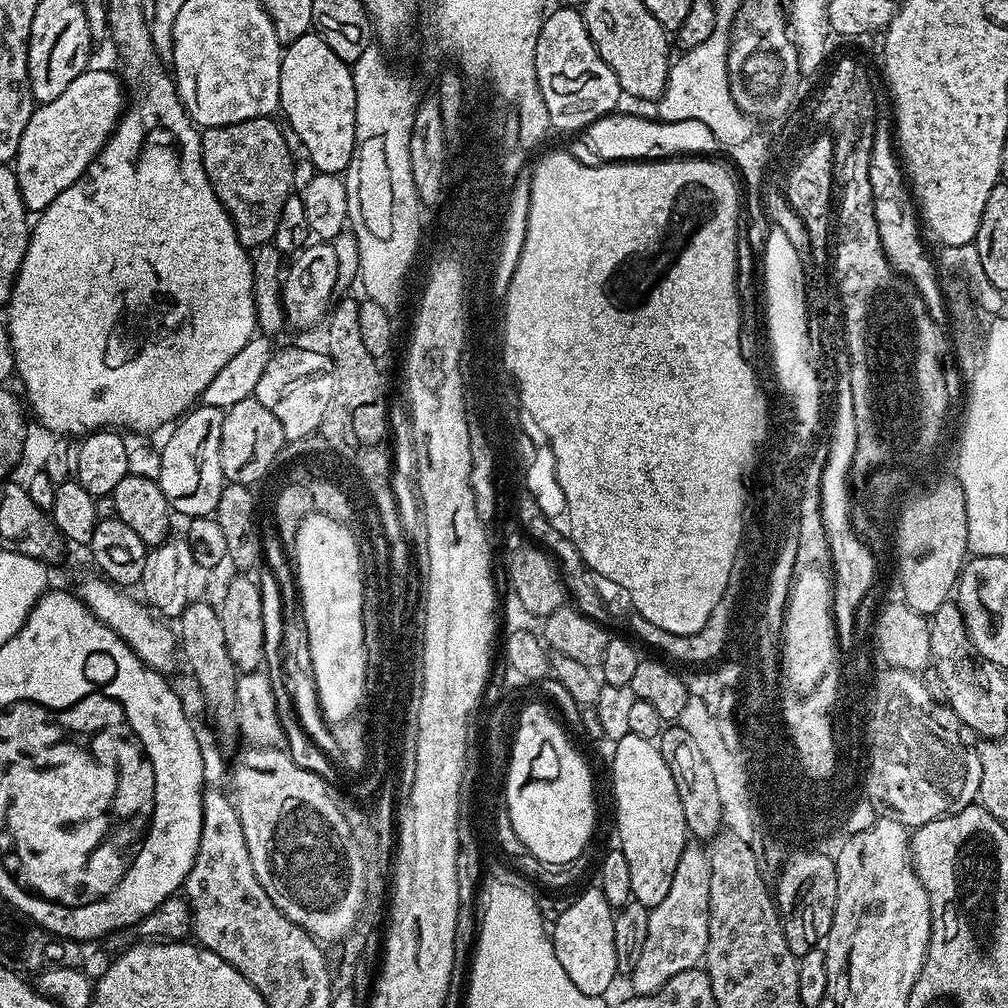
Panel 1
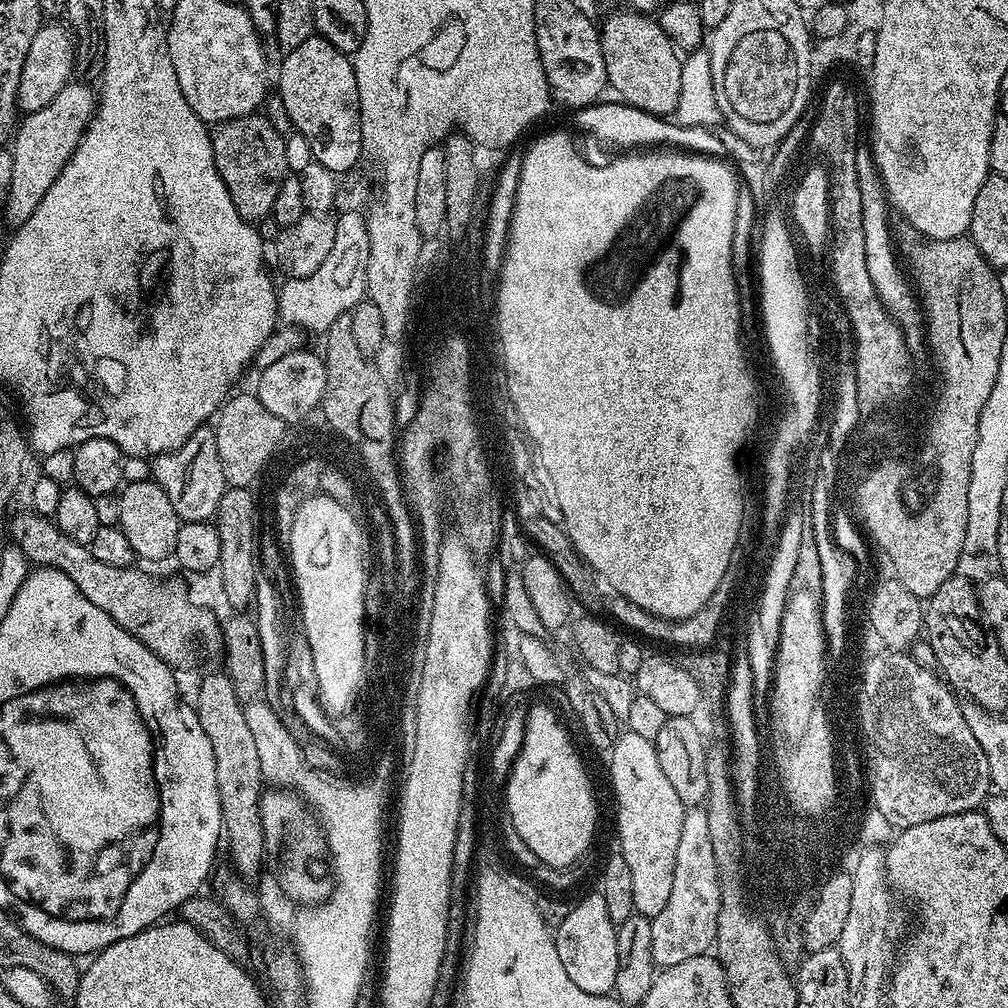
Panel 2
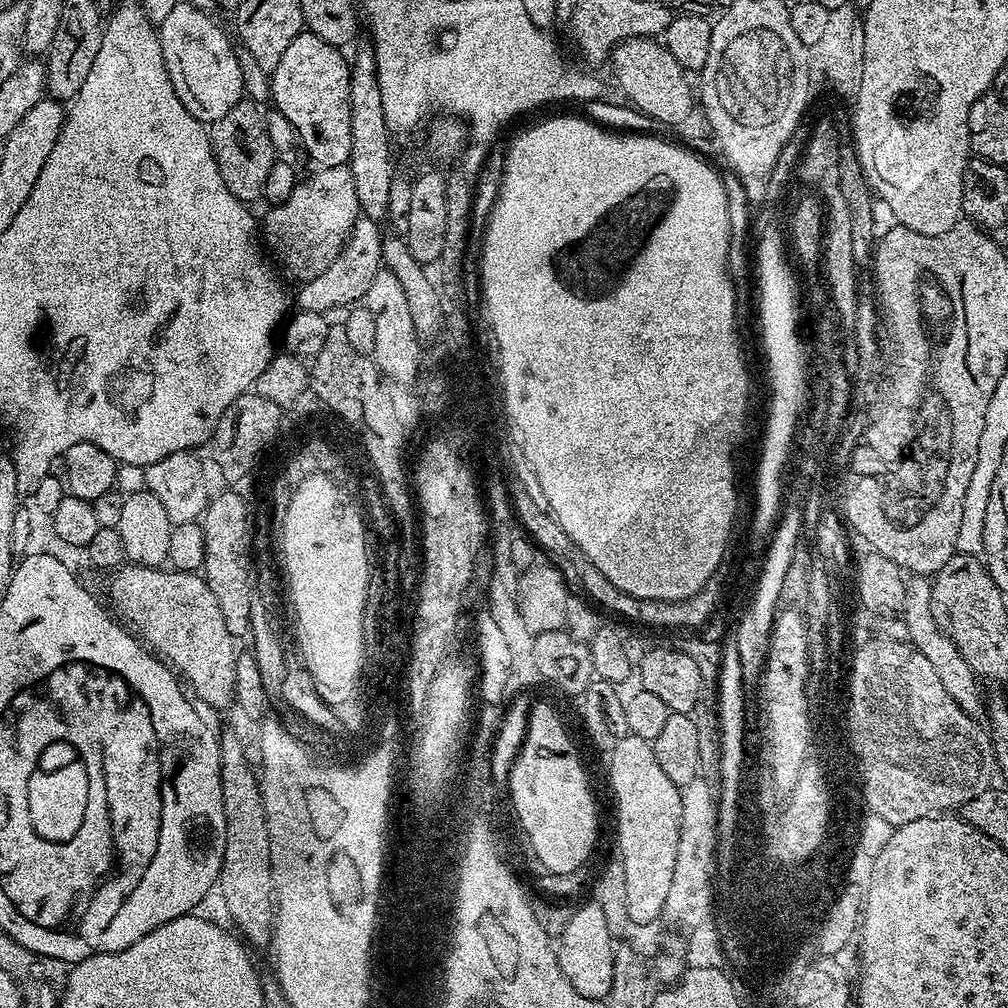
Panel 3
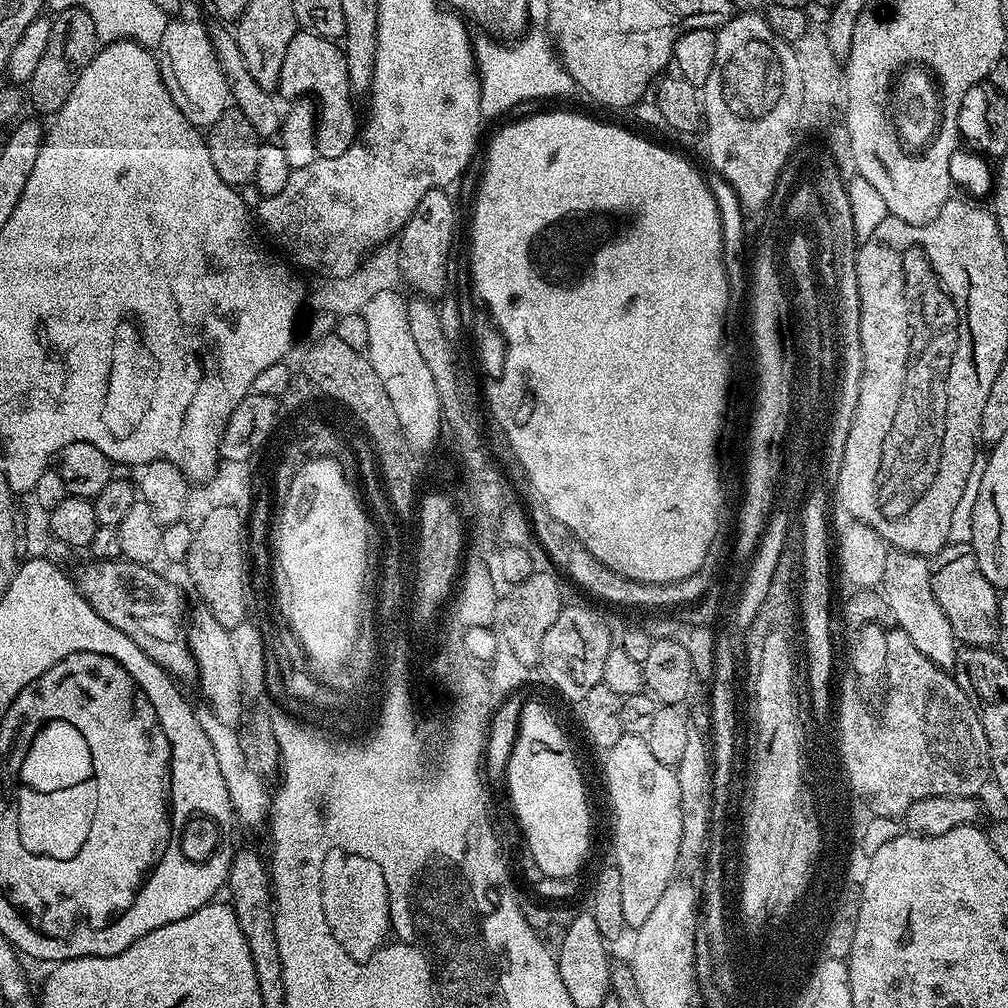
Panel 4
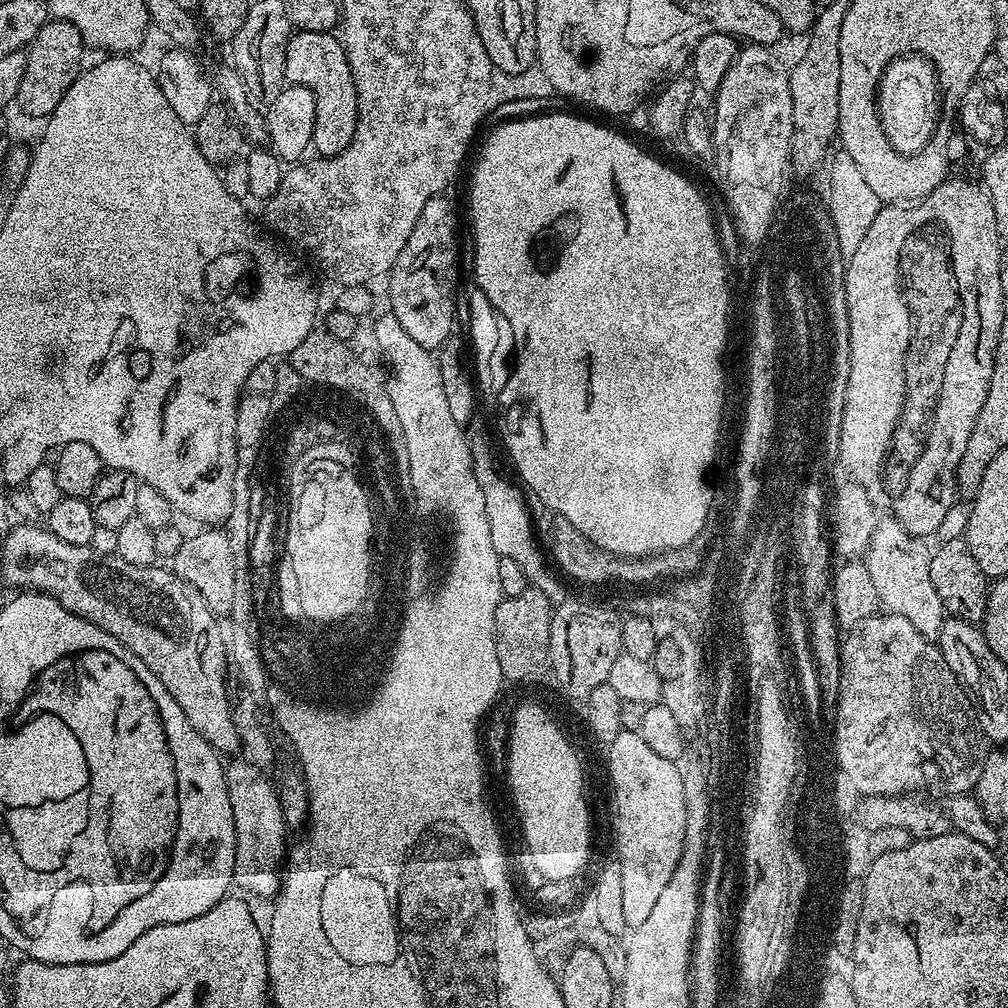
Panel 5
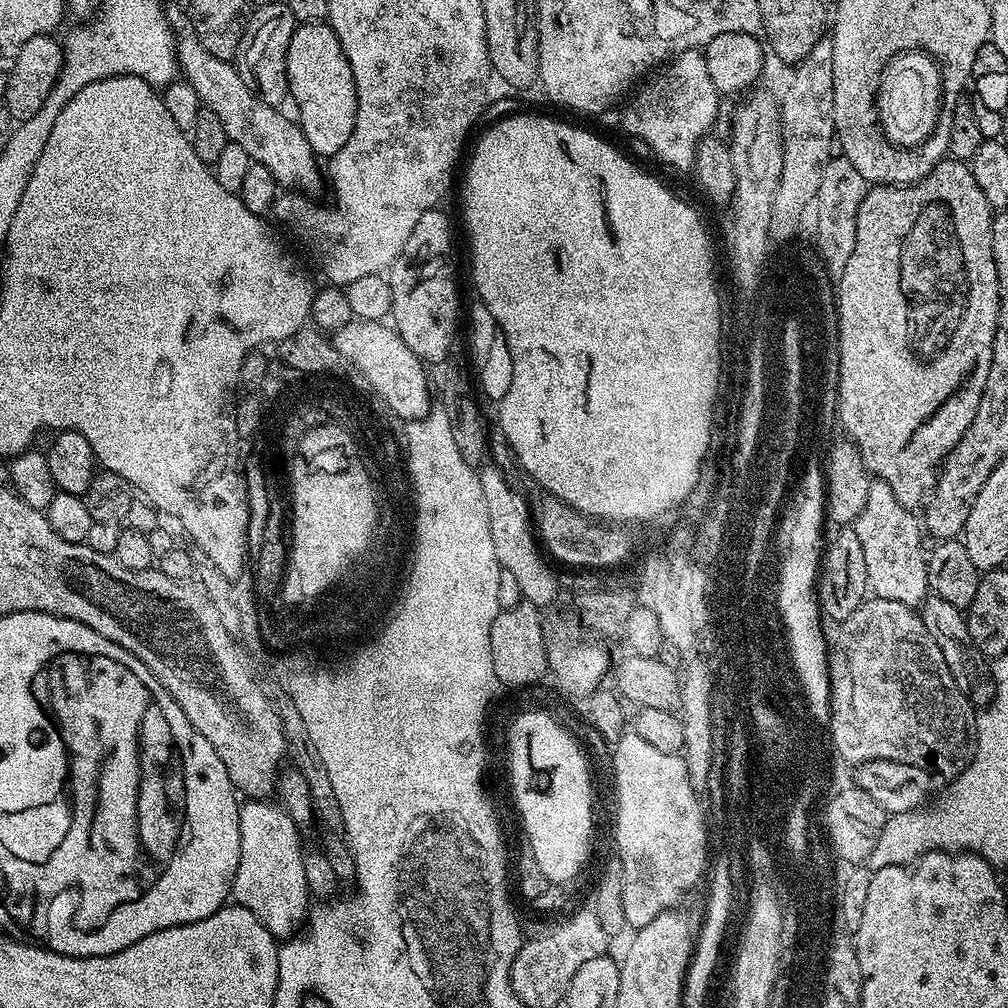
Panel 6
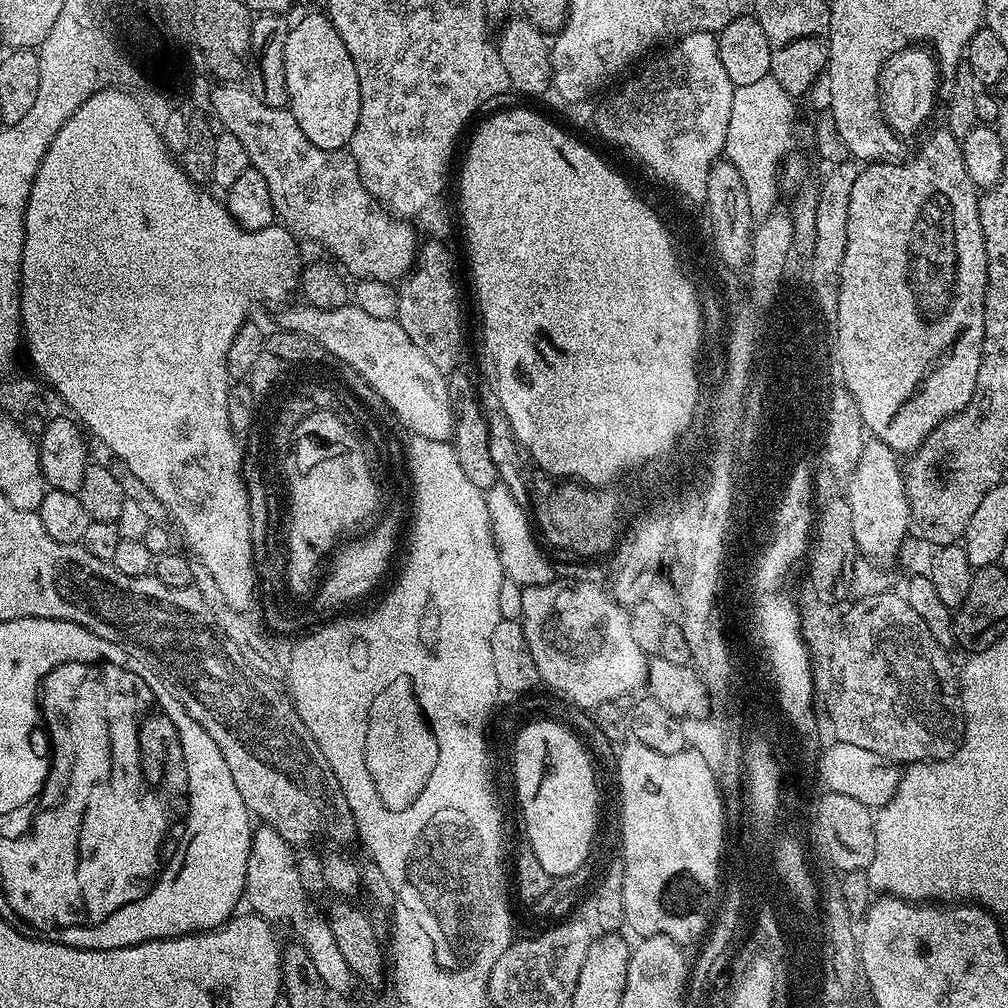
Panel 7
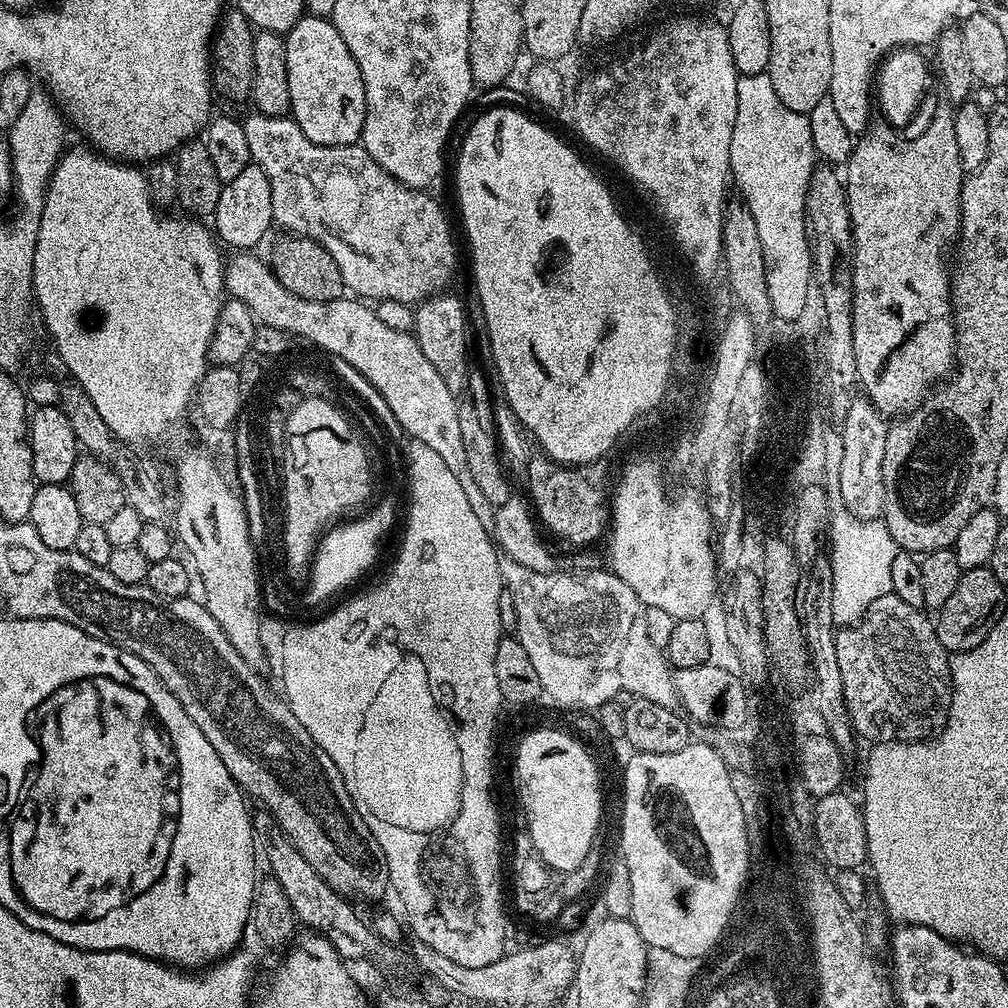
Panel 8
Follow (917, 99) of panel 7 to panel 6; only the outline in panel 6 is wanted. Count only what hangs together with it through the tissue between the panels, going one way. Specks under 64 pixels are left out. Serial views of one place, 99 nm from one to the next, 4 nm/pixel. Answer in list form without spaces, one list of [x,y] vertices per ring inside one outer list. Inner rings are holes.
[[[919,50],[900,52],[883,68],[876,95],[877,123],[896,147],[912,147],[932,135],[938,126],[943,81],[939,63]]]

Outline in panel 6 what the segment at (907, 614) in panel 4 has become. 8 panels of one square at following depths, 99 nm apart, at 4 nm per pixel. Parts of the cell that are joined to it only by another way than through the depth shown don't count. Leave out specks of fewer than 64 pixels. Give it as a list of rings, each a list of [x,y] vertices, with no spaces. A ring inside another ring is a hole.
[[[873,479],[868,485],[862,510],[854,521],[854,529],[862,544],[871,595],[890,598],[890,602],[902,602],[911,608],[923,604],[930,589],[926,548],[924,552],[920,545],[922,524],[917,513],[904,508],[886,482]]]

